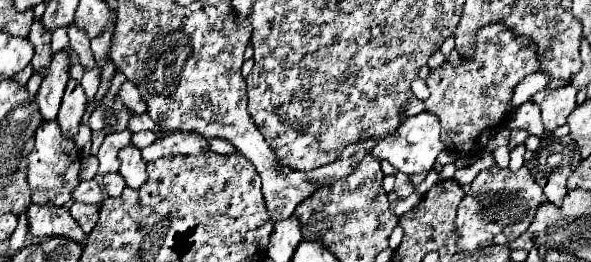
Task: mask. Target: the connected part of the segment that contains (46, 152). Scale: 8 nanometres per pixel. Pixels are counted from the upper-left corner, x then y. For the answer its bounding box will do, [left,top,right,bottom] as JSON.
[28,120,80,208]

